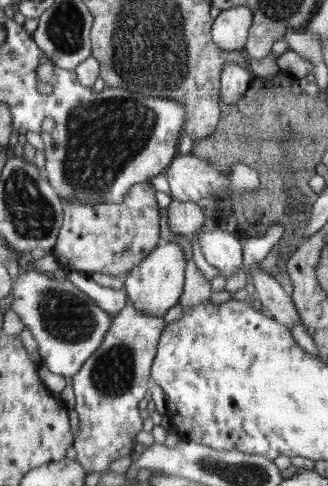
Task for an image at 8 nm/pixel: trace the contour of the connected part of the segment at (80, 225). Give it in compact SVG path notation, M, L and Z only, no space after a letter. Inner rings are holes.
M138 183L130 187L122 203L96 203L86 205L78 201L62 203L64 205L64 223L60 227L54 249L50 251L64 271L78 271L82 275L110 275L124 277L128 271L136 269L154 249L158 241L158 209L154 191L148 183Z

